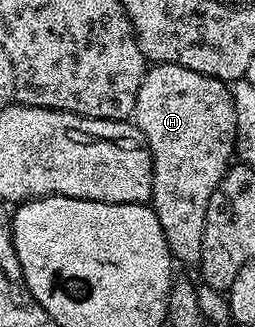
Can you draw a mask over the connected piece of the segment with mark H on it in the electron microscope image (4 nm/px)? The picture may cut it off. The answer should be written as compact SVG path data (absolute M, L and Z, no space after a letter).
M153 63L145 70L139 93L135 99L132 120L145 137L153 160L153 195L151 208L155 211L161 235L167 239L169 256L181 265L201 264L203 227L207 219L207 203L219 187L223 175L231 167L235 157L237 139L237 116L233 106L233 94L226 82L179 67L175 63Z

